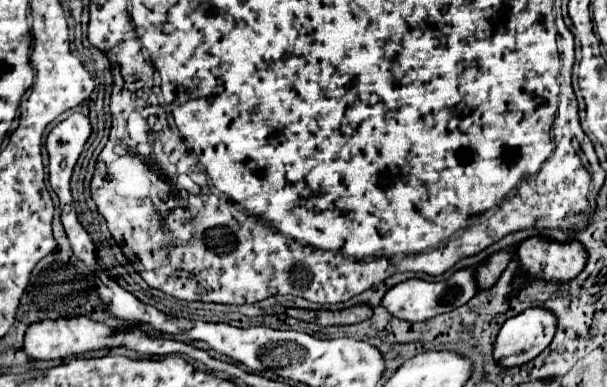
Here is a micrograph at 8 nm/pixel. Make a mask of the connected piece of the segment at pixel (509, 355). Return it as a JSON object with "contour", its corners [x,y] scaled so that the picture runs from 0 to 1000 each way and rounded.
{"contour":[[[876,793],[876,798],[860,804],[857,814],[837,824],[827,840],[817,891],[814,891],[814,928],[827,948],[850,948],[850,943],[876,933],[906,891],[906,881],[913,876],[913,860],[916,860],[916,840],[919,840],[919,824],[913,824],[913,809],[906,809],[906,798]]]}

